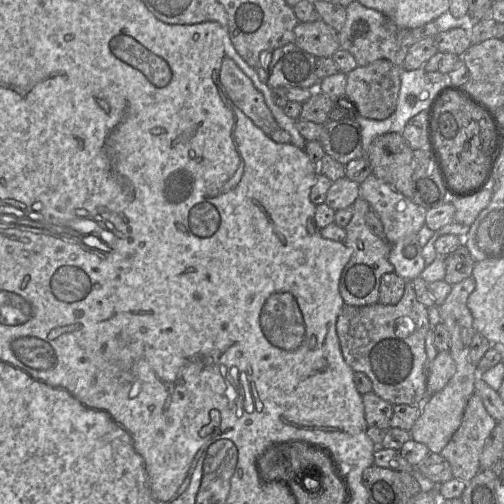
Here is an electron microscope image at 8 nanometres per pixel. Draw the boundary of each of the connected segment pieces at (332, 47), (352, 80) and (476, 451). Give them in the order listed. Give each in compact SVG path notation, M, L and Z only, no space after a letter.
M321 19L299 22L294 34L294 43L315 57L332 57L340 48L339 31Z
M380 59L347 73L345 95L356 104L358 116L382 120L393 114L402 71L402 66Z
M473 394L460 427L439 453L449 462L453 478L467 483L480 472L480 456L485 441L497 423L487 412L481 398Z

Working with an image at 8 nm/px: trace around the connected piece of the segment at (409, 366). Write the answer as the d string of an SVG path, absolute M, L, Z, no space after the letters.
M406 280L405 292L397 304L345 304L336 322L346 363L355 373L366 374L372 382L373 392L393 405L422 406L428 398L426 335L430 329L428 308L417 300L412 280Z

